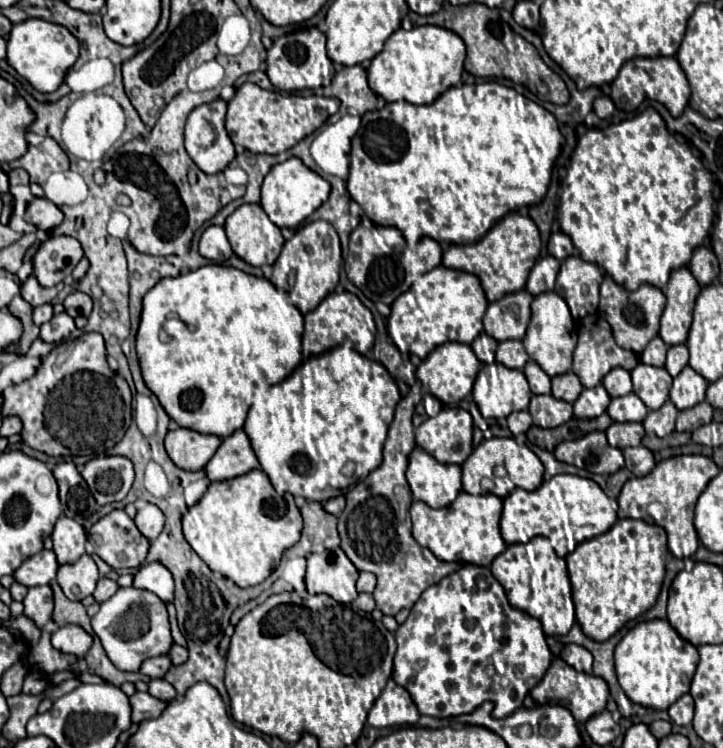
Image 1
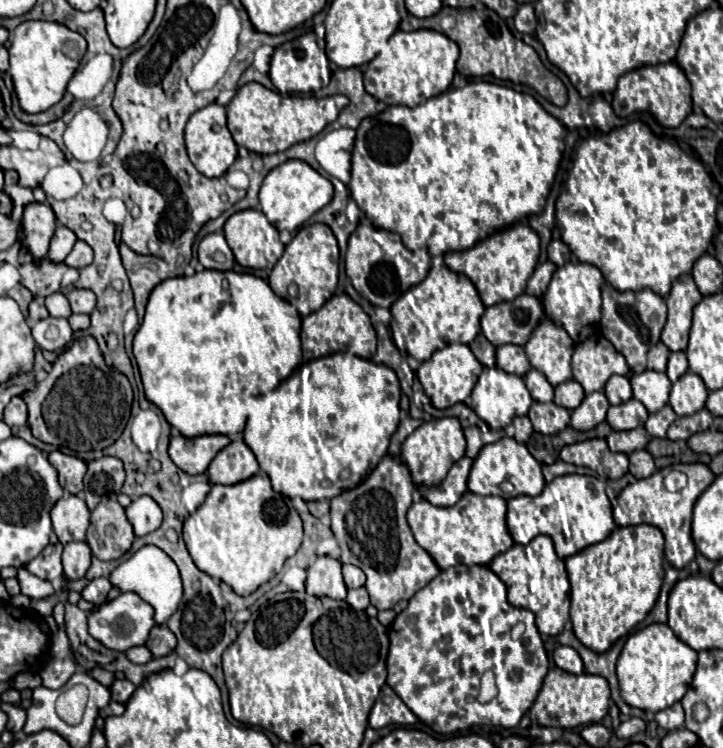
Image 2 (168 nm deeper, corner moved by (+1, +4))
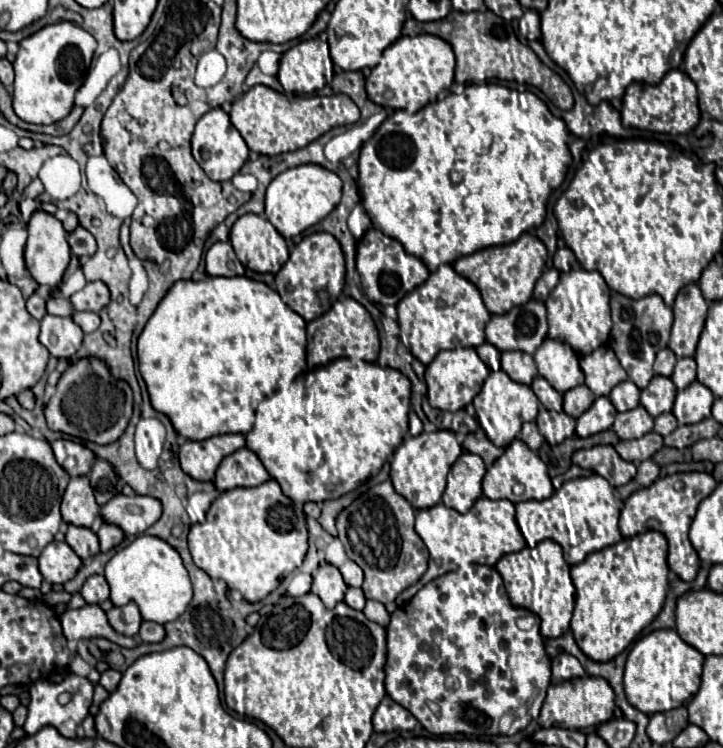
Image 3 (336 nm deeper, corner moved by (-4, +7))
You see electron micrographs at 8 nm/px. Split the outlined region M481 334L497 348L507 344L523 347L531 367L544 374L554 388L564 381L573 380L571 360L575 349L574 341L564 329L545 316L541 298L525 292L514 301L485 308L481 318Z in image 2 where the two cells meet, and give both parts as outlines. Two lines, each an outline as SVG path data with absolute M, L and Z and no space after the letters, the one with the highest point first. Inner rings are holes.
M525 292L514 301L485 308L481 334L497 348L507 344L523 347L545 317L541 298Z
M545 317L536 326L523 348L531 367L544 374L554 388L564 381L573 380L571 360L574 341L549 318Z

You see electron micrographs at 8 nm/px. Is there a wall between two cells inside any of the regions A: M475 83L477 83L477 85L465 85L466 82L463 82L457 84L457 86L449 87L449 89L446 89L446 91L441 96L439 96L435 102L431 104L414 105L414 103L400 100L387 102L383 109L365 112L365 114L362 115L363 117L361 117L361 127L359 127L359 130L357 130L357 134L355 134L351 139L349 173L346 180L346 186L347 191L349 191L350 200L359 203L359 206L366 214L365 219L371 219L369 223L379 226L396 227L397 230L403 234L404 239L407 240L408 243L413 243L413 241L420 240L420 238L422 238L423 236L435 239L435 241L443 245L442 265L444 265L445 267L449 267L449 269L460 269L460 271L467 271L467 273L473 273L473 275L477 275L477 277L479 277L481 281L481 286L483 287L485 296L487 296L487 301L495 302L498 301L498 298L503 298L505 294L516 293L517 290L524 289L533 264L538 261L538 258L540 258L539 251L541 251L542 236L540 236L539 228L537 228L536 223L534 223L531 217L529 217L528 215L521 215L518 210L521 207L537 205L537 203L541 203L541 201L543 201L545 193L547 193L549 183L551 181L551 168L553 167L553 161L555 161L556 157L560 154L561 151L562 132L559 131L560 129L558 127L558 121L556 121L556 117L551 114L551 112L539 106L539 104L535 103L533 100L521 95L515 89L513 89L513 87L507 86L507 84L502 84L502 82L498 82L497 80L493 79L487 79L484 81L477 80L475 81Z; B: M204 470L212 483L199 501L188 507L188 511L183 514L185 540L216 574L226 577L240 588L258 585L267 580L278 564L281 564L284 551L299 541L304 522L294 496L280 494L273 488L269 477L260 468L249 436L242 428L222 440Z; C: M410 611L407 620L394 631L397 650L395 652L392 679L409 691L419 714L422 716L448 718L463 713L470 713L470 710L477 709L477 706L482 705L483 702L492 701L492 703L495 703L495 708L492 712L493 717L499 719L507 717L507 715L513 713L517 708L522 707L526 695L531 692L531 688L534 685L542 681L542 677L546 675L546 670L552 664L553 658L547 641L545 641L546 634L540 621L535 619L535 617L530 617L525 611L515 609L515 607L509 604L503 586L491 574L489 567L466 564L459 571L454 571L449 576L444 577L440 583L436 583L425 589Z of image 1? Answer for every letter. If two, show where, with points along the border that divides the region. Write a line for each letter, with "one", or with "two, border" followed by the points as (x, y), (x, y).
A: two, border (517, 211), (511, 210), (507, 212), (476, 241), (465, 244), (450, 242), (443, 245)
B: two, border (259, 468), (251, 468), (237, 476), (212, 482)
C: one

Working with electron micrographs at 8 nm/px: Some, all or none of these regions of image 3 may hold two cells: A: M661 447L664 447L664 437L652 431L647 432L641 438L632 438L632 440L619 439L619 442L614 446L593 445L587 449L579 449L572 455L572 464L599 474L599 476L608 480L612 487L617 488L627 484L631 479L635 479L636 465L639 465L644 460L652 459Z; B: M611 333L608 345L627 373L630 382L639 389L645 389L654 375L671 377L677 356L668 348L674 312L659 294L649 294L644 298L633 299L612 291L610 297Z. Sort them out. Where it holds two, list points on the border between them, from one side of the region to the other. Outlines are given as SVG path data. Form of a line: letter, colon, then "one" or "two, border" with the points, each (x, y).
A: two, border (614, 446), (614, 449), (624, 459), (632, 461), (635, 465)
B: two, border (667, 347), (663, 347), (654, 357), (652, 364), (654, 374)

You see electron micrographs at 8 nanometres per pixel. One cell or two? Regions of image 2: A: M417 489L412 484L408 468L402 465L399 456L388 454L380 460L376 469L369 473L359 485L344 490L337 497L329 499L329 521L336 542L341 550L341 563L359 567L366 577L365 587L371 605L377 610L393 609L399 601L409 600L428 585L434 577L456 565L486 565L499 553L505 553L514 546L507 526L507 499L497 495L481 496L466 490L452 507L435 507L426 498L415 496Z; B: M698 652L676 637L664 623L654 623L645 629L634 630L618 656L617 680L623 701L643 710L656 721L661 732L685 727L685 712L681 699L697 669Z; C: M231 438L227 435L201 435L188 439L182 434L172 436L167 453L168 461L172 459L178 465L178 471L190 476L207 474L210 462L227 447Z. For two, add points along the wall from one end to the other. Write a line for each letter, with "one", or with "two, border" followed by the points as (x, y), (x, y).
A: two, border (414, 498), (407, 509), (406, 522), (416, 542), (441, 570)
B: two, border (680, 702), (674, 702), (651, 715)
C: one

